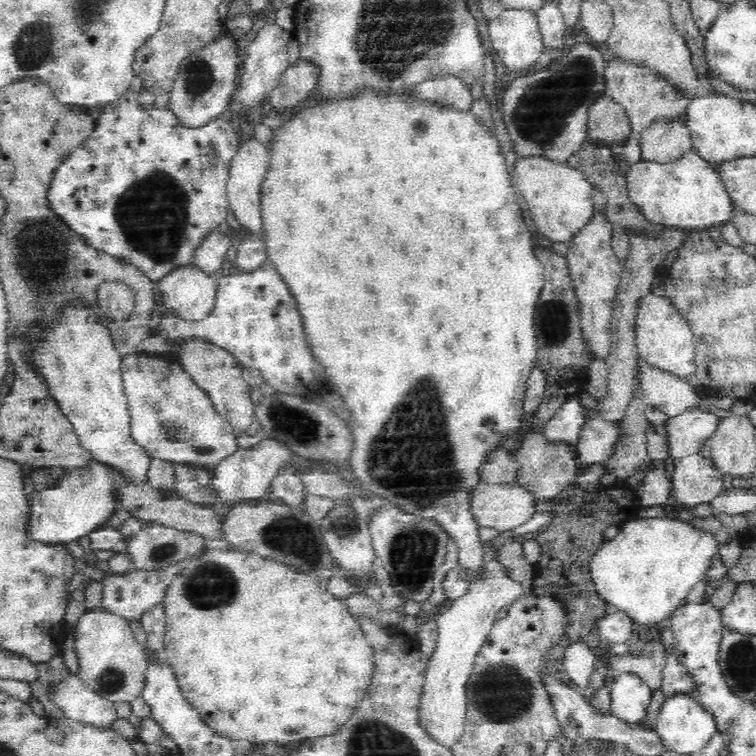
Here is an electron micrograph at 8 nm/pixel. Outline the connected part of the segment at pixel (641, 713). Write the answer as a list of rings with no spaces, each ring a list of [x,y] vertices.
[[[620,673],[611,692],[611,714],[637,731],[644,728],[653,691],[634,674]]]

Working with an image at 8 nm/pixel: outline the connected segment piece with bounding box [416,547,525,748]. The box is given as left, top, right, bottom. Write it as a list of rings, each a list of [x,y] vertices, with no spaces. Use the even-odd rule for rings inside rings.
[[[492,547],[485,549],[485,572],[488,579],[473,584],[469,591],[443,610],[437,621],[437,641],[432,656],[428,657],[421,700],[418,704],[418,723],[423,732],[438,744],[449,747],[460,741],[467,715],[466,684],[471,678],[476,656],[485,643],[494,624],[494,616],[500,608],[510,606],[525,592],[523,584],[508,578],[504,567],[492,559]]]

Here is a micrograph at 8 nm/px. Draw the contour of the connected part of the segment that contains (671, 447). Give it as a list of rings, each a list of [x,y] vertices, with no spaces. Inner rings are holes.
[[[700,408],[669,417],[662,425],[668,457],[676,461],[690,453],[698,453],[703,442],[712,436],[716,424],[718,417]]]

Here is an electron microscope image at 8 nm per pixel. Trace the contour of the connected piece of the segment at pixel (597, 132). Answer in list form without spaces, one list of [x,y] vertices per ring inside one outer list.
[[[605,94],[589,108],[588,139],[597,146],[614,149],[626,144],[633,130],[627,112]]]

